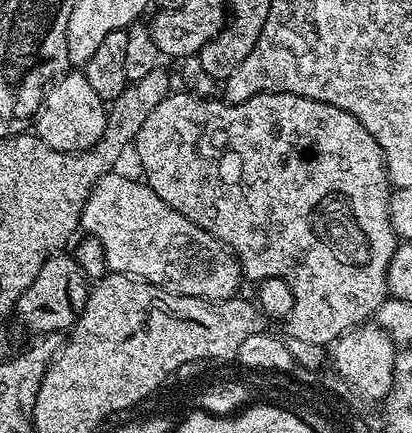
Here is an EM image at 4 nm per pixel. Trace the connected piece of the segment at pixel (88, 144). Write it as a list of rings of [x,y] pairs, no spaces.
[[[70,70],[53,81],[35,117],[35,134],[60,152],[88,152],[105,132],[107,104],[91,90],[84,71]]]

